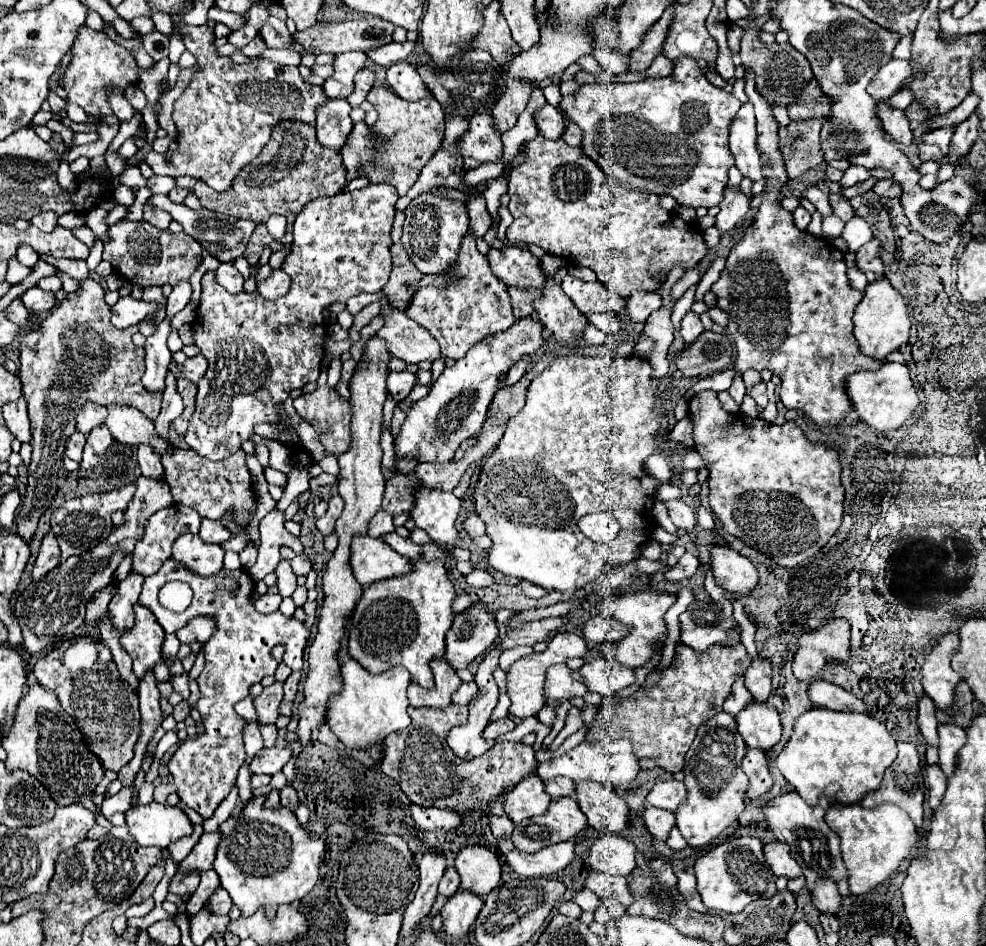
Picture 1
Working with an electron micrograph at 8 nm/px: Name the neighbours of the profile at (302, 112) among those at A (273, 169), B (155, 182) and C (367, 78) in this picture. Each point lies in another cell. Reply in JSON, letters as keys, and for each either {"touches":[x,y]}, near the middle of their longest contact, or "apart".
{"A":{"touches":[256,155]},"B":{"touches":[165,175]},"C":"apart"}

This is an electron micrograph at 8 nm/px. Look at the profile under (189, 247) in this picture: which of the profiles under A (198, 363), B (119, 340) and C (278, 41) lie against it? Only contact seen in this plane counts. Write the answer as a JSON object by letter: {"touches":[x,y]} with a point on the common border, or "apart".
{"A":"apart","B":"apart","C":"apart"}

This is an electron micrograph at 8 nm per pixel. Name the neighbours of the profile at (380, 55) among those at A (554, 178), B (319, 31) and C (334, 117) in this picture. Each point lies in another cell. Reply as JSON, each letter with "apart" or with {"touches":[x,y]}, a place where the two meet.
{"A":"apart","B":{"touches":[378,46]},"C":"apart"}

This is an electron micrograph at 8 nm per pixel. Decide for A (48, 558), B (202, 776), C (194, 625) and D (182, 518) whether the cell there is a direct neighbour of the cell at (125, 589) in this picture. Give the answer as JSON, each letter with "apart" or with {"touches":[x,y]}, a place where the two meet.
{"A":"apart","B":{"touches":[141,589]},"C":"apart","D":{"touches":[138,572]}}

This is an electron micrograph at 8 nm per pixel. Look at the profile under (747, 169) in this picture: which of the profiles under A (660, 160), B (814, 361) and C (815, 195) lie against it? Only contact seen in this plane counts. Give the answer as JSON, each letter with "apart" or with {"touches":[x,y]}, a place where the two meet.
{"A":{"touches":[728,135]},"B":{"touches":[756,137]},"C":"apart"}

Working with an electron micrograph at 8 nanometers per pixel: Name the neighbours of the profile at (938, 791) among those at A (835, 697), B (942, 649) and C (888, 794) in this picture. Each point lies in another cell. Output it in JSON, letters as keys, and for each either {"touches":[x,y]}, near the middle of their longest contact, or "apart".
{"A":"apart","B":"apart","C":{"touches":[925,783]}}

